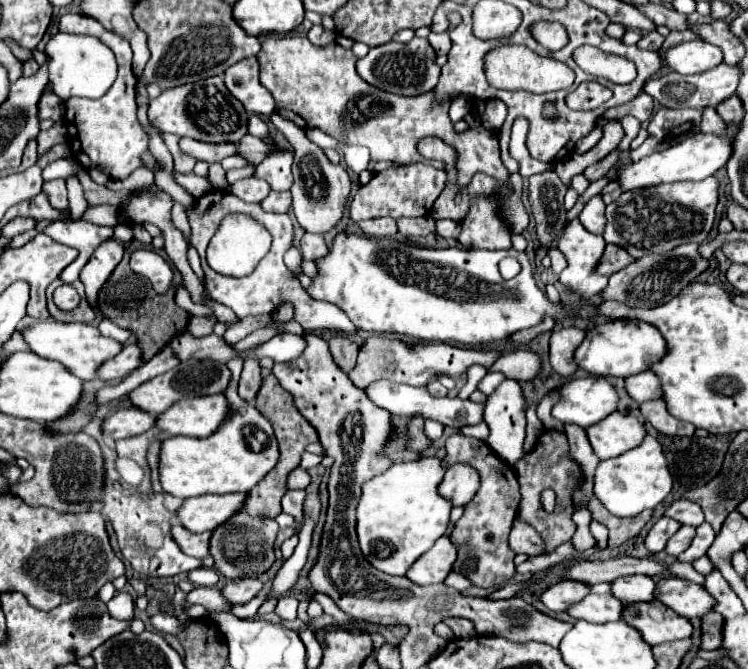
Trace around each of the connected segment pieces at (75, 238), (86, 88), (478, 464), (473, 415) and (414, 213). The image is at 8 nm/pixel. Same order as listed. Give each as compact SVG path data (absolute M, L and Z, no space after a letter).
M55 221L53 225L49 225L45 229L45 233L49 237L53 237L57 243L71 245L79 251L77 259L71 265L67 265L67 269L63 269L63 273L59 275L59 279L63 283L73 283L73 281L79 279L79 271L89 261L95 247L113 237L113 227L95 225L95 223L89 223L89 221L75 221L75 223Z
M57 33L47 43L49 63L49 85L57 97L67 101L67 97L87 97L99 99L107 93L117 77L117 62L113 52L97 37L91 35L71 35Z
M455 433L447 439L447 465L453 463L469 463L473 465L481 475L481 489L475 493L475 497L465 505L463 517L457 521L451 539L459 547L459 557L455 561L453 571L461 571L465 577L473 581L477 587L501 587L515 575L513 557L515 553L509 549L507 537L513 525L513 519L517 515L517 505L521 499L519 493L519 481L511 465L499 461L495 453L491 453L491 447L487 443Z
M377 381L367 389L367 397L377 405L387 409L393 415L399 417L423 417L423 419L433 419L439 421L447 427L461 429L465 425L477 425L483 421L483 405L485 403L473 403L469 399L459 399L459 397L443 397L435 399L427 393L425 387L411 387L411 385L401 385L401 383L391 383L391 381Z
M415 163L415 165L405 165L399 169L387 169L381 173L375 173L373 179L367 185L361 185L357 195L351 201L351 219L355 223L367 221L367 219L377 219L377 217L421 217L431 213L431 207L439 193L445 187L445 171L435 169L431 165Z

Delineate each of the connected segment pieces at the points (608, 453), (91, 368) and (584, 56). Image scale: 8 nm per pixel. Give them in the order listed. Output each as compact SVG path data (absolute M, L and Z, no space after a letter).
M611 413L607 419L587 429L587 437L599 459L611 459L633 449L645 435L647 429L637 417L621 413Z
M55 319L37 321L35 325L23 329L23 337L29 343L33 353L37 353L39 357L63 363L67 369L71 369L71 373L75 373L83 381L95 379L99 365L103 365L107 359L119 355L121 349L123 349L123 343L119 343L119 341L115 341L111 337L103 337L95 325L59 323Z
M583 45L573 53L575 63L593 77L605 77L611 83L631 83L636 77L634 63L615 53L605 53L597 47Z

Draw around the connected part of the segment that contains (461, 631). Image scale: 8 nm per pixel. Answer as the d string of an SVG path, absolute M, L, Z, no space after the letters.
M449 617L447 625L453 629L453 633L457 637L473 637L473 635L477 635L475 633L475 625L471 621L463 619L463 617Z

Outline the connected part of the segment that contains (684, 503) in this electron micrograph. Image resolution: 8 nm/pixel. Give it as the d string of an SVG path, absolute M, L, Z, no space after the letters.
M679 499L675 501L667 511L665 511L667 517L673 517L675 521L681 521L683 525L701 525L705 519L703 519L703 511L697 503L691 503L689 499Z

